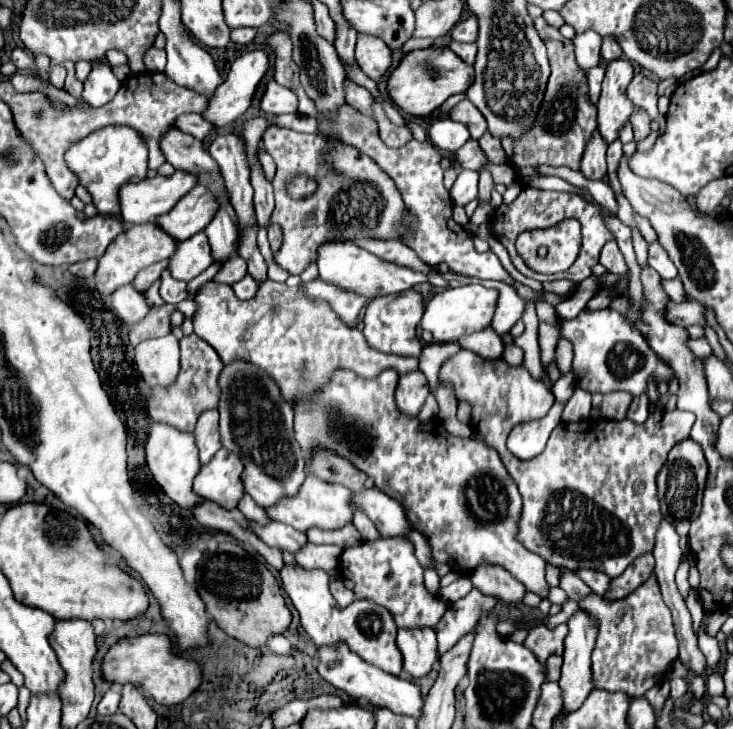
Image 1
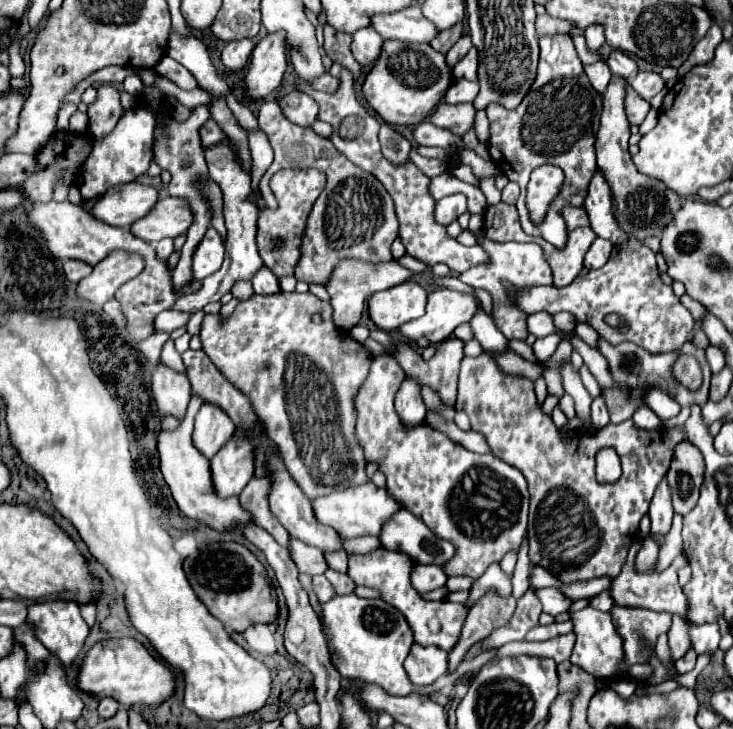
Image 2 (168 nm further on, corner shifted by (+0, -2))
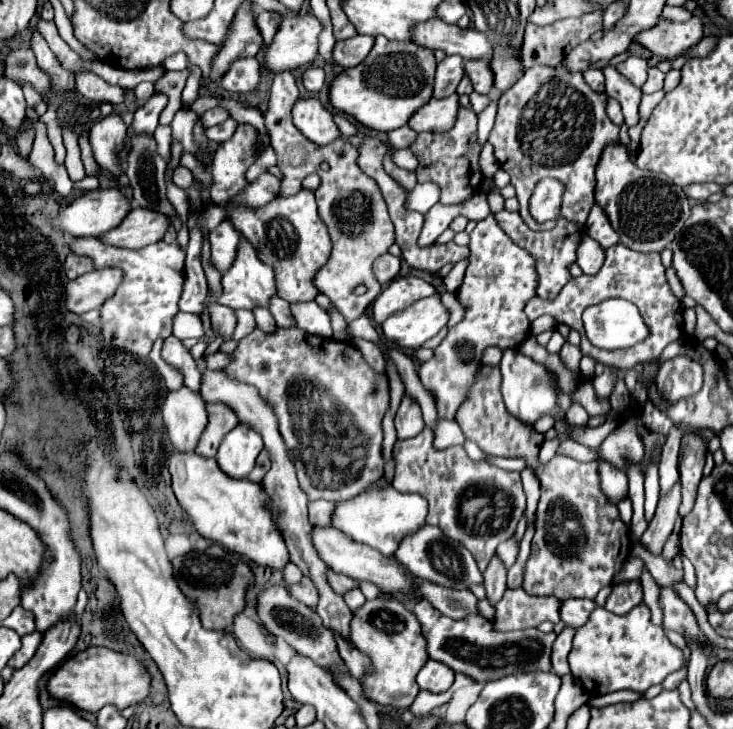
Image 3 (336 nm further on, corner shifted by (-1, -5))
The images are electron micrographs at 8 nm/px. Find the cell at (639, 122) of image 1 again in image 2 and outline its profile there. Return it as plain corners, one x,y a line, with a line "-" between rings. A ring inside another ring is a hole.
628,86
628,94
626,94
626,114
628,114
628,120
630,124
636,124
640,126
642,120
646,118
650,110
650,104
646,100
642,100
630,86

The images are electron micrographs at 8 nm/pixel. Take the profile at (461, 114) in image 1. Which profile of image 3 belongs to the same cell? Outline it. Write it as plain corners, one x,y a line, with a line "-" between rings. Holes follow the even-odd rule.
451,95
447,99
429,99
427,105
419,107
419,111
415,111
415,115
409,119
407,125
417,133
449,131
455,125
457,107
459,107
457,95

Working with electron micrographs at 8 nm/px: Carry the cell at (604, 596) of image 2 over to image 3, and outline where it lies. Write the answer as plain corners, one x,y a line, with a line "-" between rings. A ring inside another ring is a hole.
633,579
633,581
623,581
613,585
613,593
609,595
605,609
617,615
625,615
639,603
643,603
643,591
639,579

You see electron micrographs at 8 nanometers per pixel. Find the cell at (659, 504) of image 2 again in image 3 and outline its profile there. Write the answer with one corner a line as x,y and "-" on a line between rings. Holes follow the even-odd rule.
673,427
667,435
667,441
661,451
659,461
659,477
661,477
661,493
667,493
679,481
679,443
683,431

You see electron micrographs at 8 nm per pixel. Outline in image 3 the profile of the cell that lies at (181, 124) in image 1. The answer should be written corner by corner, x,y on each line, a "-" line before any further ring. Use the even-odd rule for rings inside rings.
227,119
227,121
221,123
221,125
209,127
209,129
207,129
207,137
209,137
211,145
219,145
219,143
231,139
233,133
235,133
235,129
237,129
237,121
235,121
235,119

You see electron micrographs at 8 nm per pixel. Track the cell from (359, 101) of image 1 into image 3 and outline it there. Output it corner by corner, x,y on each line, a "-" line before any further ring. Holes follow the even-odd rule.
309,67
309,69
303,71
301,79
303,79
303,87
307,91
317,93
323,87
323,83
325,83
325,73
323,73
321,67

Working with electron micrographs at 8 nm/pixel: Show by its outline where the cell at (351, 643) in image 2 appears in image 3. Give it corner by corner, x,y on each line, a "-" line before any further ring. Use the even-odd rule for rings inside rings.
397,599
367,601
353,613
351,641
373,661
373,673
365,679
365,697
383,707
409,709
419,693
415,675
427,663
427,641
423,639
415,613

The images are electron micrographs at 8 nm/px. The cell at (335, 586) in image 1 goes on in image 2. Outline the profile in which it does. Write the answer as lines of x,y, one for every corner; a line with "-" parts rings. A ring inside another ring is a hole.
314,576
312,584
314,584
314,592
316,592
316,596
318,596
320,602
328,602
330,598
336,596
334,586
326,580
326,576

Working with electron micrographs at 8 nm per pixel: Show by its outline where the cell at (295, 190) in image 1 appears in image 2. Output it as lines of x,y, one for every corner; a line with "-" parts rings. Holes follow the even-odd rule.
282,170
274,174
272,192
278,200
278,210
264,210
258,218
258,250
264,266
268,266
276,276
292,274
300,258
300,238
306,226
306,218
312,204
326,186
326,176
320,170

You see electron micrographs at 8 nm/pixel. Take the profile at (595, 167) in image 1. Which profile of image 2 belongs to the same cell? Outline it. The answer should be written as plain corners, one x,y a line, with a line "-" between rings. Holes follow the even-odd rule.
598,170
588,186
588,196
584,200
584,208
590,216
592,230
604,238
610,240
612,244
622,244
628,240
628,236
620,230
616,218
612,216
610,210
610,186
606,184
606,178

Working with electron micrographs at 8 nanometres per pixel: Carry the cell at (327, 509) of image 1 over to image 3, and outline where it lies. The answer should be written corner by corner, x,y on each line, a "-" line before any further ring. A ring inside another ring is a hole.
393,487
371,489
349,501
341,501
333,513
333,525
349,539
369,545
383,555
395,555
403,537
413,535
425,525
427,499
417,493
399,493

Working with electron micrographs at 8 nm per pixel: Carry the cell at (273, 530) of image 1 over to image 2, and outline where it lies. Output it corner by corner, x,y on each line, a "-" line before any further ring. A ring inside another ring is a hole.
294,538
288,540
288,554
290,554
290,560
296,564
298,572
316,576
316,574
324,574
324,570
328,568
322,556
322,550
302,544
300,540
294,540

